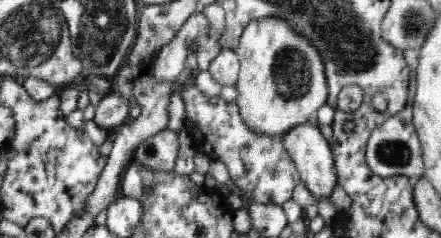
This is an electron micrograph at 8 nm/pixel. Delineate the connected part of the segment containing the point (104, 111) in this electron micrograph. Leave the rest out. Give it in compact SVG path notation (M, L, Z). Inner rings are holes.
M110 92L103 95L100 104L96 106L93 121L104 130L121 127L130 121L130 110L130 104L124 98Z

